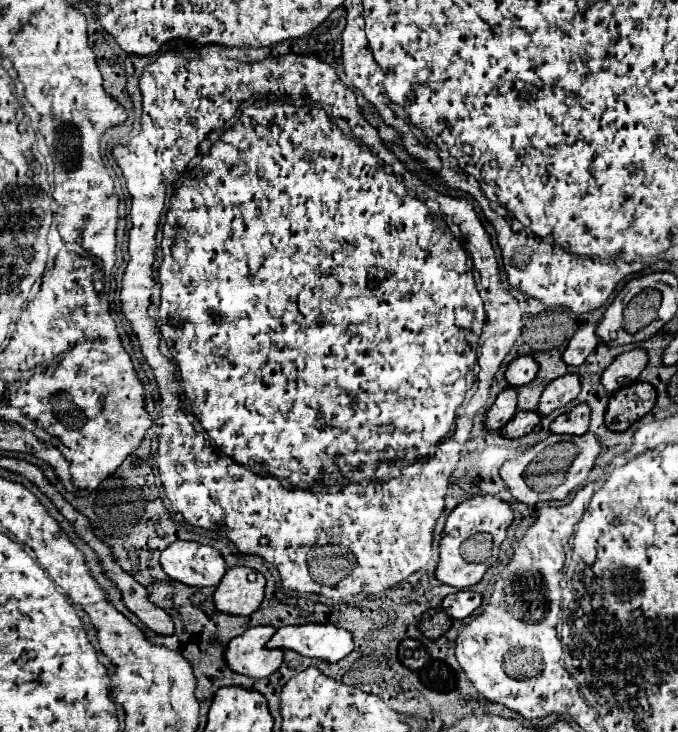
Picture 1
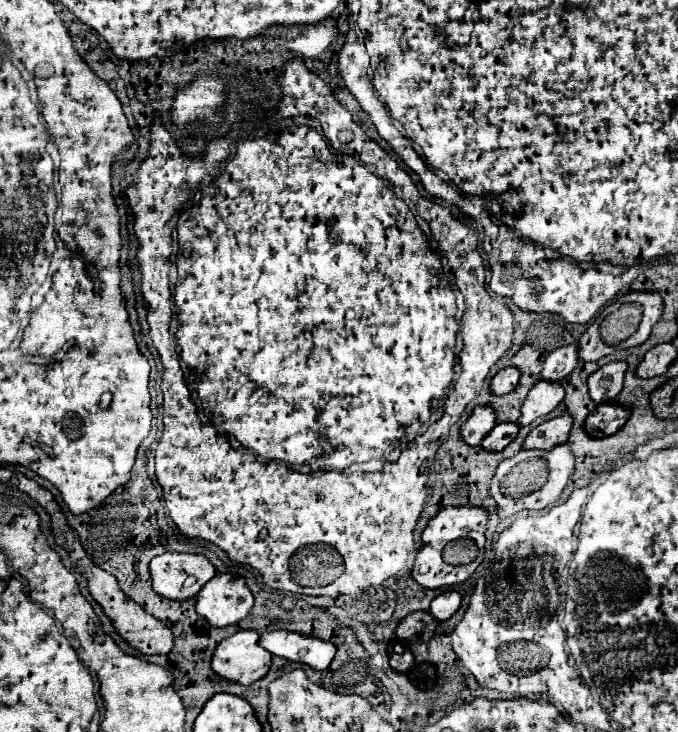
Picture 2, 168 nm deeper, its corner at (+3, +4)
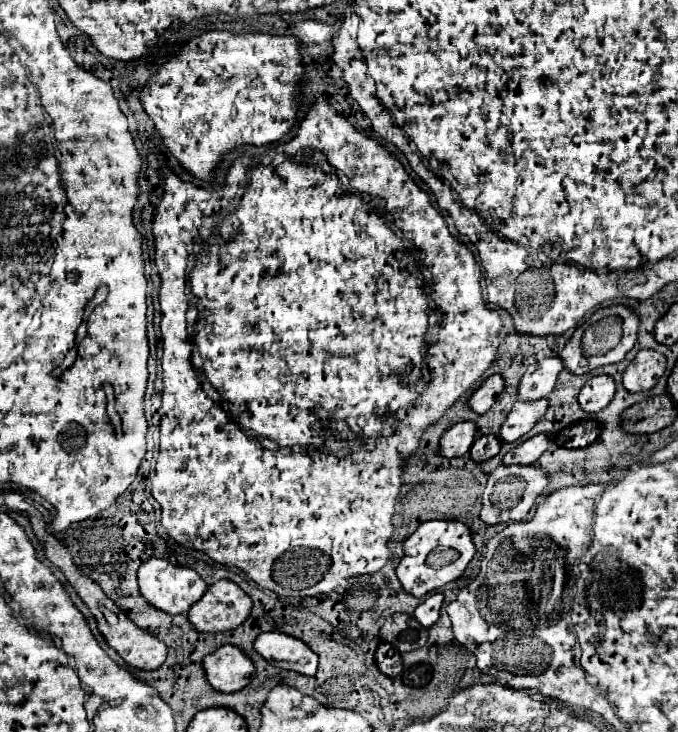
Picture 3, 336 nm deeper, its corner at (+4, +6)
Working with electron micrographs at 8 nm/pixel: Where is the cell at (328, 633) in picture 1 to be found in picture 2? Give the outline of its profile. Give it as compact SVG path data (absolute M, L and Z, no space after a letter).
M274 630L262 634L260 646L286 660L304 662L314 670L326 670L338 650L332 642L288 630Z

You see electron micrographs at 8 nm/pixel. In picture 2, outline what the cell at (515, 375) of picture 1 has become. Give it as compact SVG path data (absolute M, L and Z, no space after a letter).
M516 366L502 368L502 370L492 378L490 390L492 390L494 394L498 394L498 396L508 394L508 392L512 392L512 390L518 386L518 380L520 380L520 368L516 368Z

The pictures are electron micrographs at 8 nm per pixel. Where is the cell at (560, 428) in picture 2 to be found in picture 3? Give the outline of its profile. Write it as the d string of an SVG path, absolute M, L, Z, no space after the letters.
M537 434L537 436L529 438L529 440L525 440L523 444L517 444L515 448L511 448L511 450L503 456L501 464L505 464L505 466L509 466L509 464L529 466L529 464L533 464L533 462L547 450L549 442L551 442L551 436L547 436L547 434Z

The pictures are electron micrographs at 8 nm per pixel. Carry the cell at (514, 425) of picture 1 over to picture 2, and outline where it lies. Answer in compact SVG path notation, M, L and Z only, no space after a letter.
M508 422L508 424L496 424L492 428L492 432L482 440L482 448L486 450L504 450L518 434L520 426L514 424L514 422Z

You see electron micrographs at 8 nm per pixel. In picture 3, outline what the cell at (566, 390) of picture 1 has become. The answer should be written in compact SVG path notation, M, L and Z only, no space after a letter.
M535 400L535 402L515 402L515 406L511 408L507 420L503 422L501 430L499 430L499 438L503 444L515 442L519 440L523 434L527 434L535 422L545 414L547 410L547 400Z

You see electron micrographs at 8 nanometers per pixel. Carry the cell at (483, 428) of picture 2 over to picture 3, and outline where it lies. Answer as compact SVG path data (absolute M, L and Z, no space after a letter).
M459 422L451 426L439 440L439 454L443 458L457 458L465 456L471 450L471 444L475 440L475 424L471 422Z

